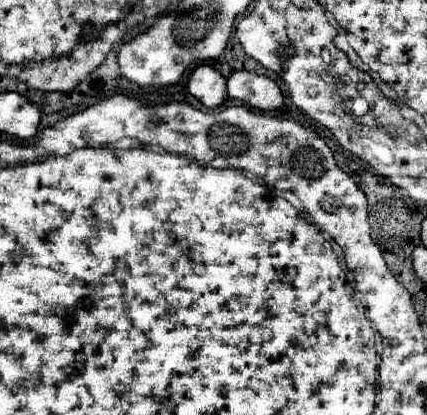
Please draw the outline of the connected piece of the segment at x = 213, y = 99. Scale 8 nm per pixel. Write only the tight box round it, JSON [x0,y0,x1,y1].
[188,66,226,108]

